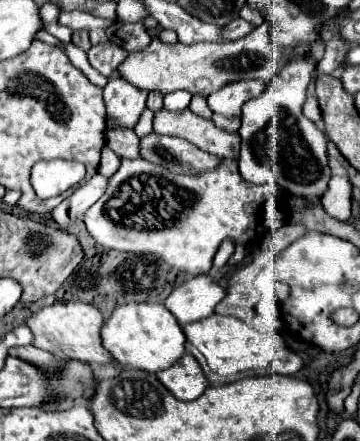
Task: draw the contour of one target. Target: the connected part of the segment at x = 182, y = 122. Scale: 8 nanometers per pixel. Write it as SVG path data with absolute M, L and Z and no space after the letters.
M160 109L154 115L154 131L160 135L174 135L194 143L198 149L212 153L220 159L238 157L242 137L240 133L230 133L214 125L214 121L198 117L190 109L180 113Z

